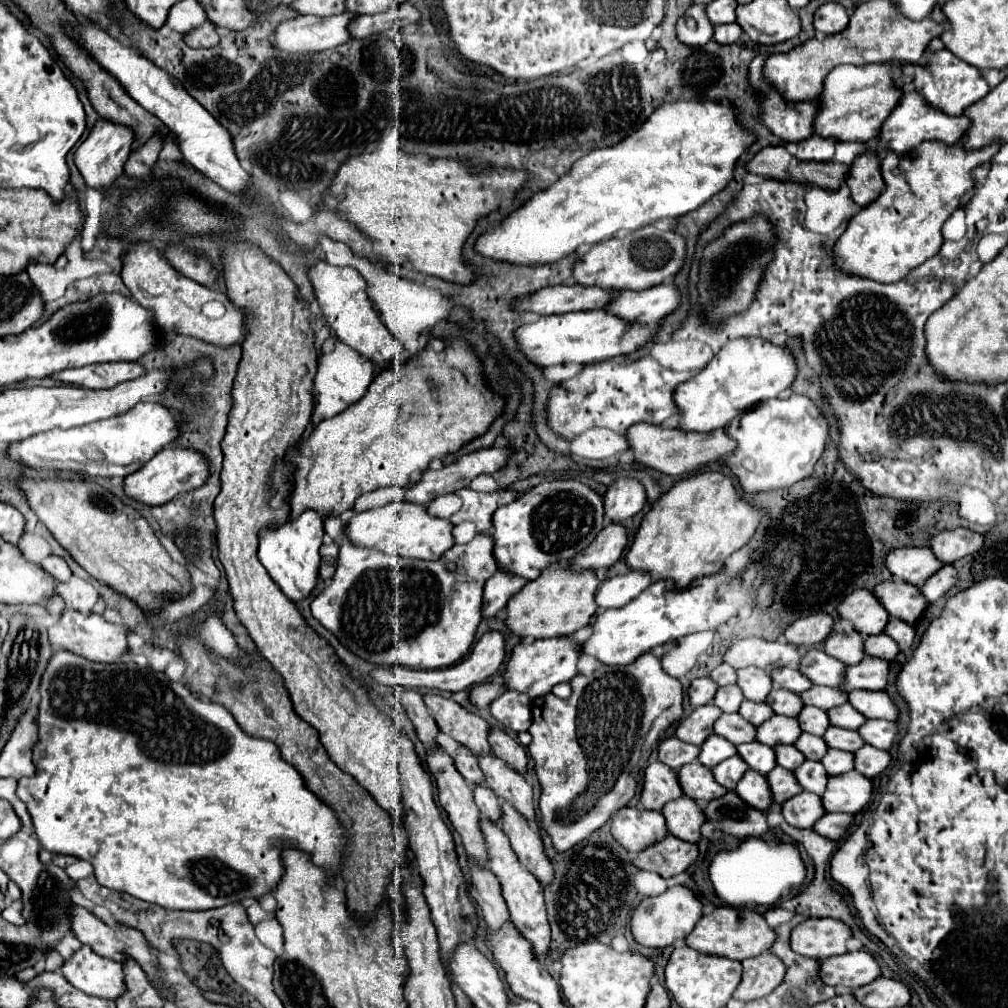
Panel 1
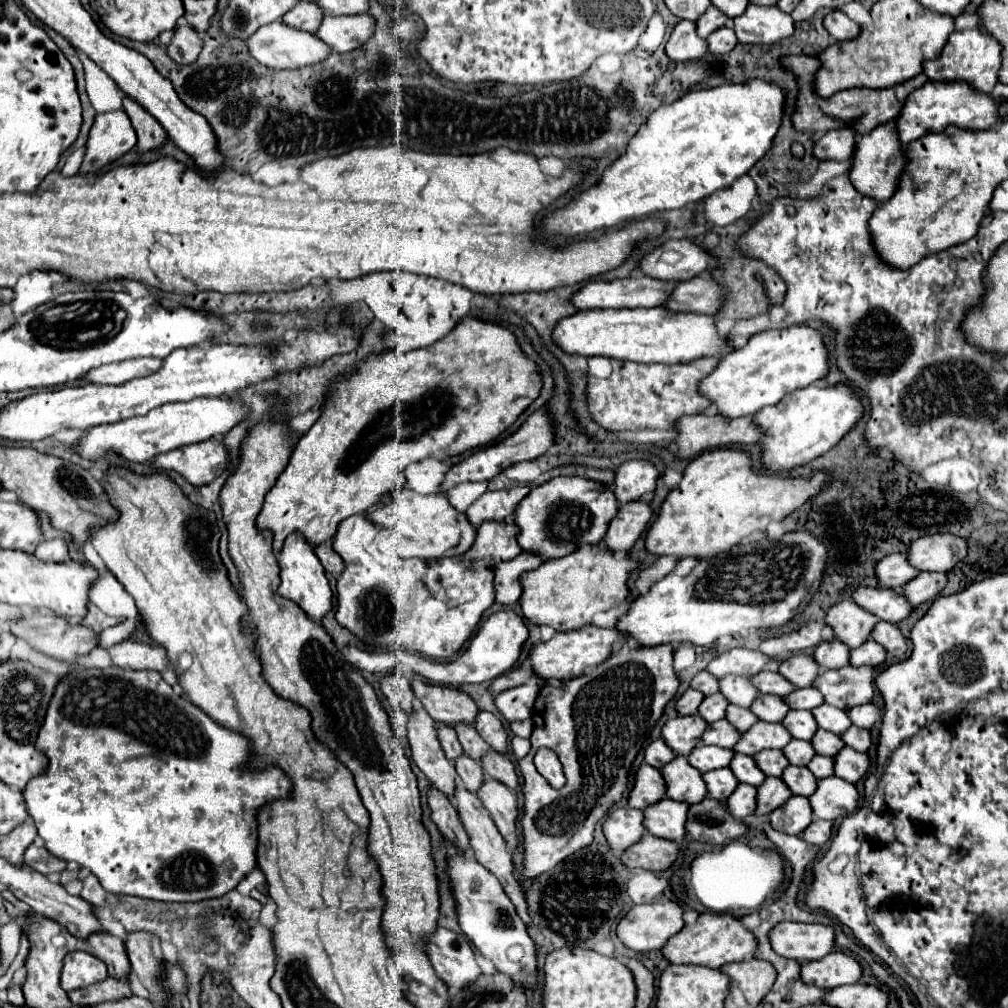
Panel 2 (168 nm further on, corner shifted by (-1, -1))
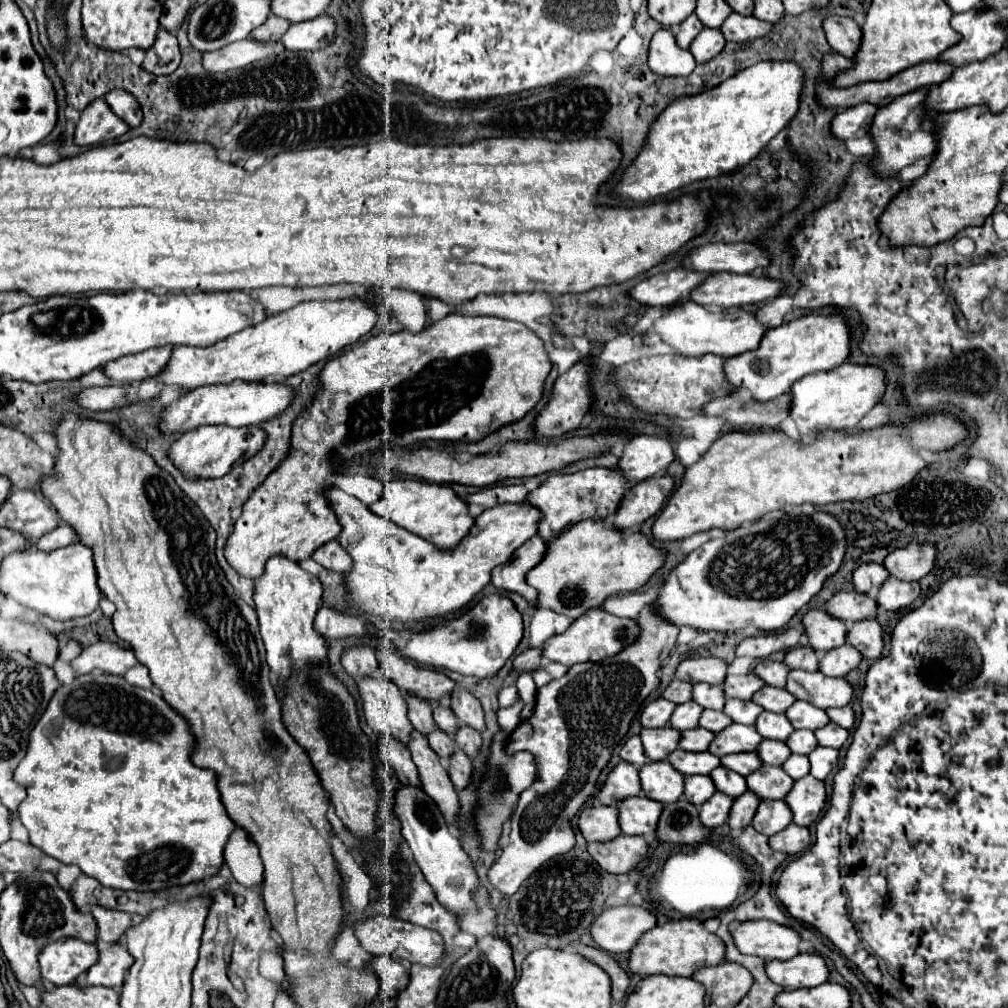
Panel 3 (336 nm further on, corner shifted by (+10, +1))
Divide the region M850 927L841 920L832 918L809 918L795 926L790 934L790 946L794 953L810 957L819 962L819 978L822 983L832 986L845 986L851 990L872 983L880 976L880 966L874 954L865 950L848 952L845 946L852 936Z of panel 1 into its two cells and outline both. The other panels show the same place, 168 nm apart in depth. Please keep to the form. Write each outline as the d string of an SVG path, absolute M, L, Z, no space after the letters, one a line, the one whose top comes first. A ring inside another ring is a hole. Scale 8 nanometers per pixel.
M809 918L794 927L789 941L792 952L821 962L848 953L845 944L851 933L850 927L841 920Z
M865 950L852 951L822 959L819 962L819 978L825 985L842 985L855 990L877 979L879 968L874 954Z

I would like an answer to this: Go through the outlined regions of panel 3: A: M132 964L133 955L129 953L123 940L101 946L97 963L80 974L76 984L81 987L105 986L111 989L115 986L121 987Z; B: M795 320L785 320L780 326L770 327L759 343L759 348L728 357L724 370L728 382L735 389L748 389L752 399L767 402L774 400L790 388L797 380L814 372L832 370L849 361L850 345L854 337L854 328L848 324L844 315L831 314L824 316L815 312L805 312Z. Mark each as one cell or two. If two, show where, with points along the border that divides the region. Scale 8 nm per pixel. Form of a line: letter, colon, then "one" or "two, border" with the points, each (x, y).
A: one
B: one

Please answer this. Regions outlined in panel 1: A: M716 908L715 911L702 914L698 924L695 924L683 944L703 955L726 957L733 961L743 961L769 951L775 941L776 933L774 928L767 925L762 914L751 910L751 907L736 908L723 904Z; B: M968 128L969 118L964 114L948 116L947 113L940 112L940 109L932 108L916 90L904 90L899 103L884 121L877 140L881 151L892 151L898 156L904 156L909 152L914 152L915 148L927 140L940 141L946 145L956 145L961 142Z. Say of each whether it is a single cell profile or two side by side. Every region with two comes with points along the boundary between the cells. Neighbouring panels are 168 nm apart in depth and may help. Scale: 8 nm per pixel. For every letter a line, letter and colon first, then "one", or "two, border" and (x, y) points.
A: one
B: one

